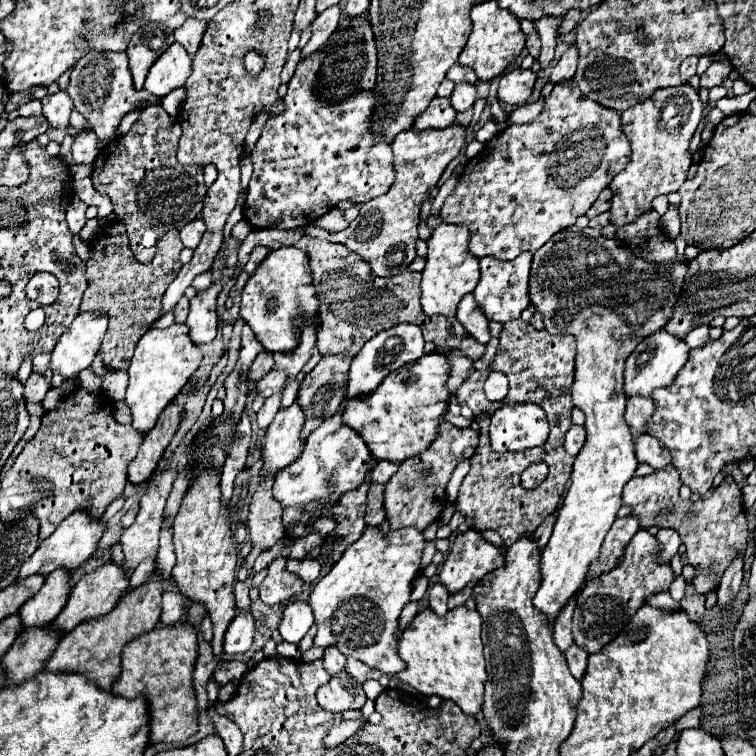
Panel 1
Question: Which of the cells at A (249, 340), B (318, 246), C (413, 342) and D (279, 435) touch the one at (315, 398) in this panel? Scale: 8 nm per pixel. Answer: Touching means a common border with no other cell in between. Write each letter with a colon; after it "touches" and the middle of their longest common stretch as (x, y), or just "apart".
A: apart
B: touches (338, 354)
C: touches (347, 376)
D: touches (303, 420)

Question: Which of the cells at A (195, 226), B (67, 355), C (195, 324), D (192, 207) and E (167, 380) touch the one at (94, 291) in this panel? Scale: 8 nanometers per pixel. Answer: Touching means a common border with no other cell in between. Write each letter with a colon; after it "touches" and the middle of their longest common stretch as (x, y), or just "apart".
A: touches (180, 239)
B: touches (106, 328)
C: apart
D: touches (154, 244)
E: touches (135, 347)

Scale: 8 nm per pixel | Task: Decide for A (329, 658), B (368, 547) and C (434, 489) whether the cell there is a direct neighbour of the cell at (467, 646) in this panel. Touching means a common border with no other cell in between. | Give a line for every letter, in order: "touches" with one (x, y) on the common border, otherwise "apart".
A: apart
B: touches (399, 655)
C: apart

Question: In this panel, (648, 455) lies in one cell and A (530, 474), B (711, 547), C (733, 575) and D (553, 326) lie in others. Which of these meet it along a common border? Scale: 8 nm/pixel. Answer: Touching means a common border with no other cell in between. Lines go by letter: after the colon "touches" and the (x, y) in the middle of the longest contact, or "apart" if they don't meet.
A: apart
B: touches (664, 466)
C: apart
D: touches (635, 453)

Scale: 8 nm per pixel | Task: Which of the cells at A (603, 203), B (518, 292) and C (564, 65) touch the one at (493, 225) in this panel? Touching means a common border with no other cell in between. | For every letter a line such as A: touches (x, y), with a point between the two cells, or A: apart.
A: touches (595, 199)
B: touches (507, 259)
C: touches (563, 79)

